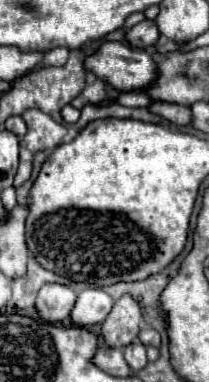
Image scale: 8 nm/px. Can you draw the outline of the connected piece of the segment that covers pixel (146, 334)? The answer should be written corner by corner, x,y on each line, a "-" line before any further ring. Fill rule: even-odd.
142,329
140,335
138,335
138,339
140,339
144,345
160,347
160,335
158,335
158,331
154,331
154,329

